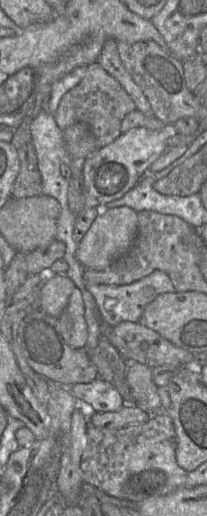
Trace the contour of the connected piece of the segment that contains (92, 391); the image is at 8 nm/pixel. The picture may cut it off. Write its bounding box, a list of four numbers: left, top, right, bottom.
[69,378,125,413]

